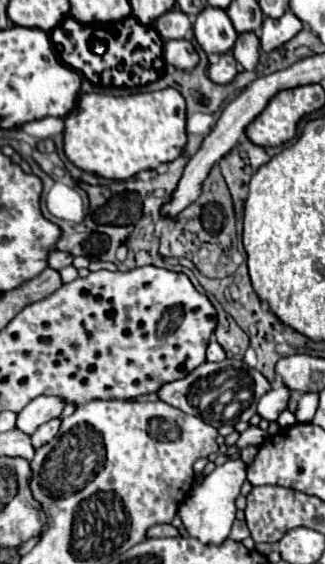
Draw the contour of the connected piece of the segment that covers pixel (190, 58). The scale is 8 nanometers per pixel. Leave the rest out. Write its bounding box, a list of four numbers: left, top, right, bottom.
[163,39,199,71]

